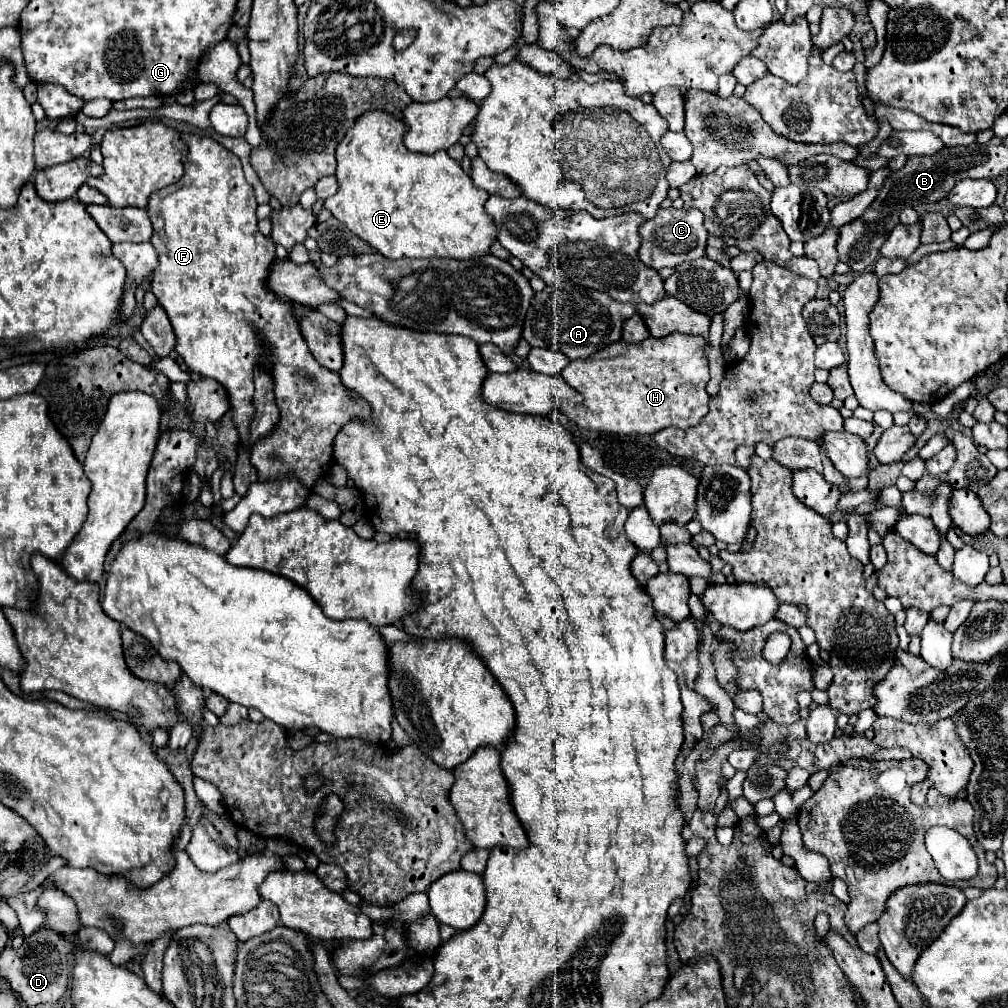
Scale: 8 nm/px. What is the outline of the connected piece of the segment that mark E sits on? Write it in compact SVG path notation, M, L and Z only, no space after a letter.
M385 111L363 113L359 121L345 133L339 141L337 153L337 183L339 189L325 201L325 207L339 219L349 231L367 241L375 251L387 259L429 259L429 257L449 257L449 259L469 259L485 255L497 237L491 217L485 213L483 205L487 193L477 189L471 177L453 161L447 151L433 155L411 153L405 143L405 123L395 119Z

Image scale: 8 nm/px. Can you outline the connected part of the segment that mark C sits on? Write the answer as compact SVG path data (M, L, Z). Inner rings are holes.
M659 209L659 213L649 219L639 229L643 243L639 249L639 259L651 267L651 269L663 269L663 267L677 267L683 261L693 261L705 255L705 241L707 231L703 227L703 213L699 209Z

